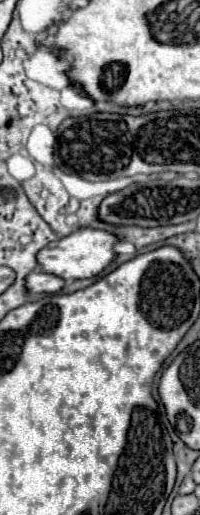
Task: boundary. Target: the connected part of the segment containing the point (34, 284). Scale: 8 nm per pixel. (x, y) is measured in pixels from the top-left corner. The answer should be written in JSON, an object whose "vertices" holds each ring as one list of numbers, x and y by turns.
{"vertices":[[36,269,26,277,26,287,32,293,48,293,48,295,52,295,52,293,62,291,64,279,52,275,52,273,44,273,44,271]]}

